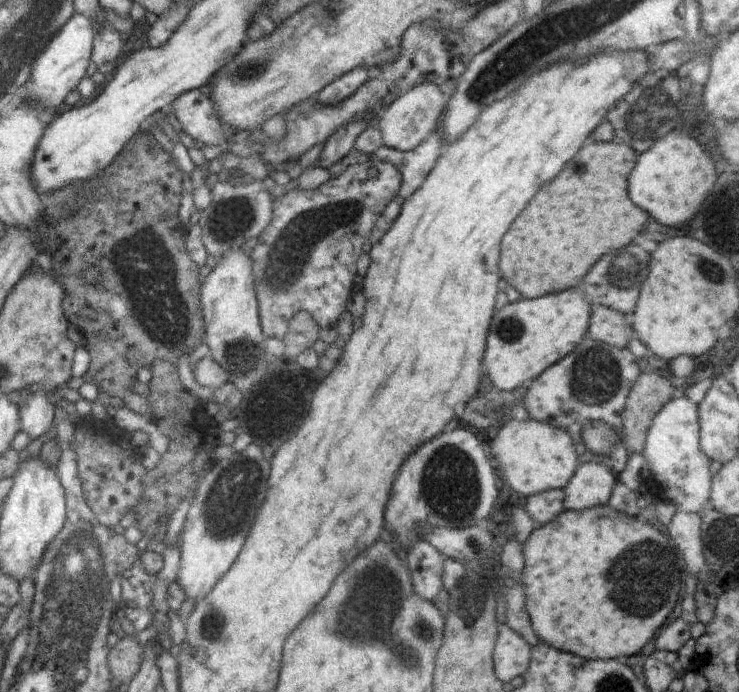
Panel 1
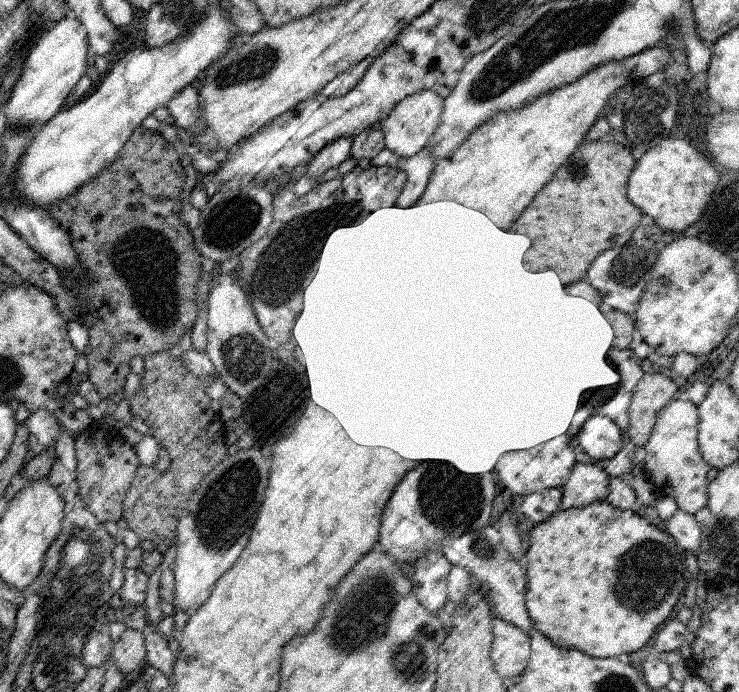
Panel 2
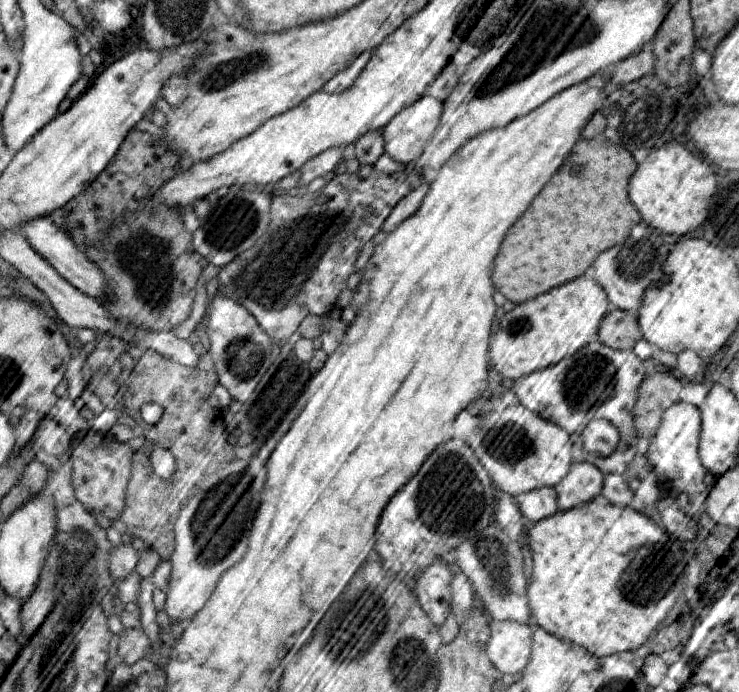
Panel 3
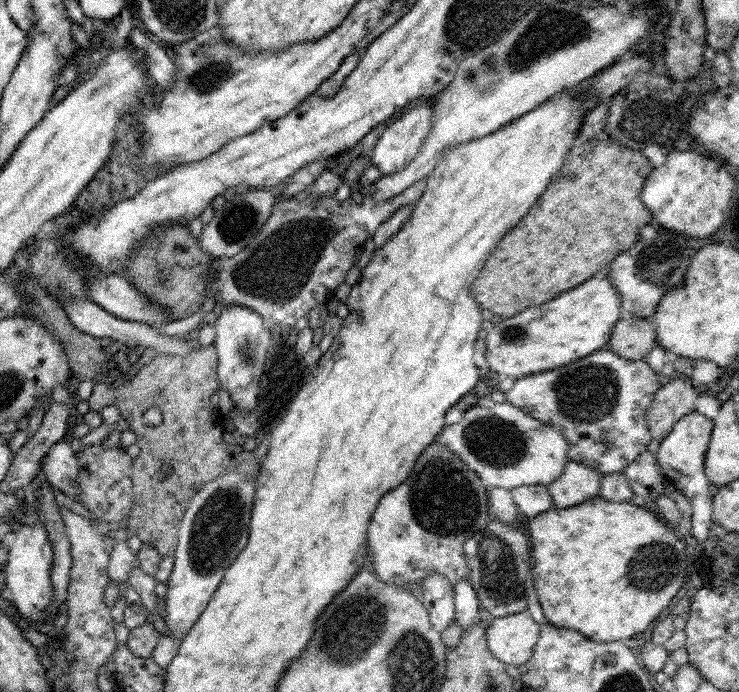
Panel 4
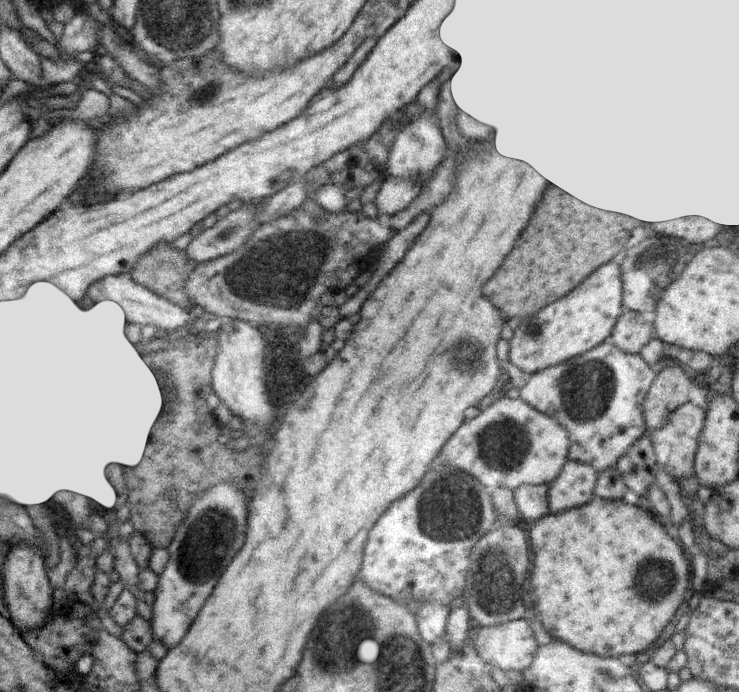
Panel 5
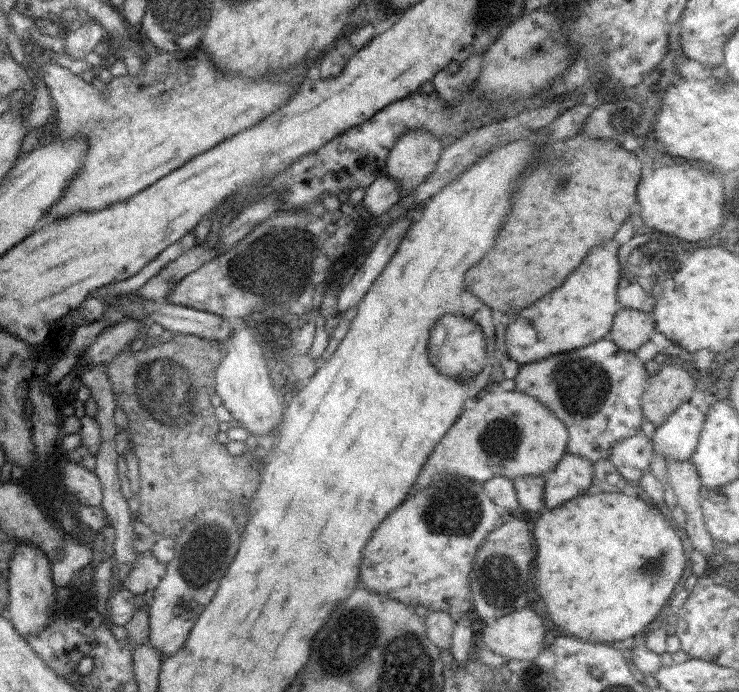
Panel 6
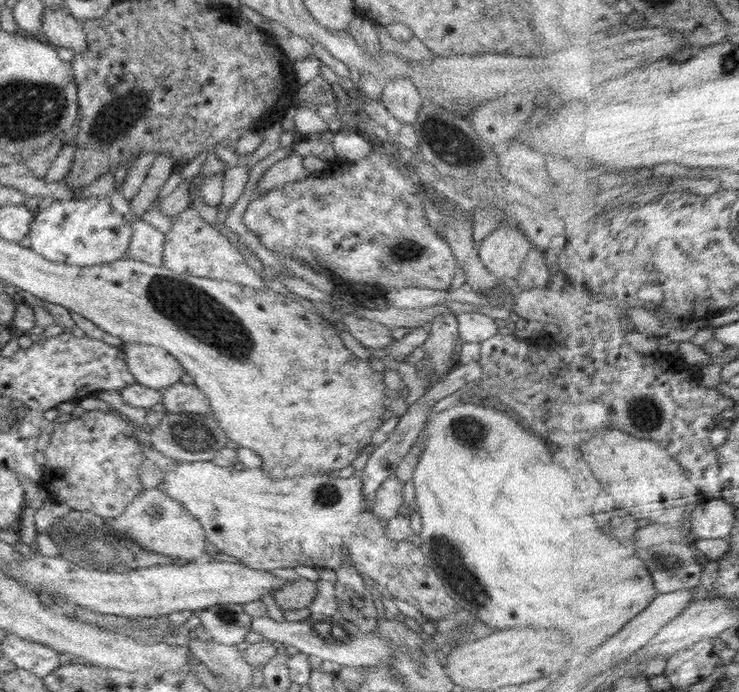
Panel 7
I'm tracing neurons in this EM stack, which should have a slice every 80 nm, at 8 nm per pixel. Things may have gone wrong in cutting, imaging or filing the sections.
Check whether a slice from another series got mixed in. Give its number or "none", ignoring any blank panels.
7

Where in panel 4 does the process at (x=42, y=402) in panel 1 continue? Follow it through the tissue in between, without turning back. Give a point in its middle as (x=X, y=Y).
(x=60, y=467)

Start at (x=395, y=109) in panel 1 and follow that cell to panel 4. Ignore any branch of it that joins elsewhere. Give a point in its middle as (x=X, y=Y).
(x=396, y=147)

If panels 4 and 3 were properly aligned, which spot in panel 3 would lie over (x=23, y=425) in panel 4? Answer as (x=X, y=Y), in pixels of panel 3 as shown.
(x=22, y=414)

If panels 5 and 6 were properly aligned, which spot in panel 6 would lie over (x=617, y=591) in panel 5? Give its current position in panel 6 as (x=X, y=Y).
(x=615, y=581)

